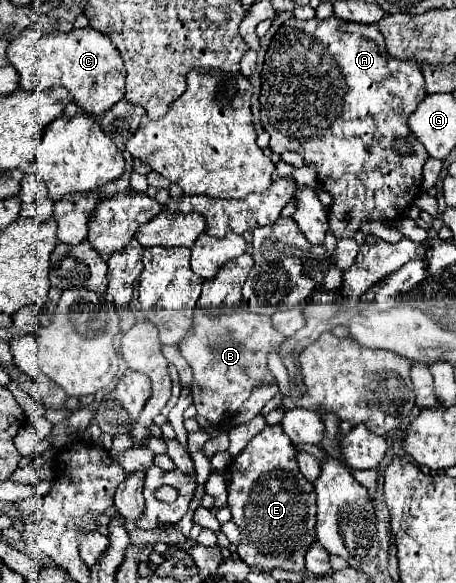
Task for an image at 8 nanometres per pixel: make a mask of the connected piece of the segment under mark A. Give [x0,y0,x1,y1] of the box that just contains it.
[261,17,429,239]

